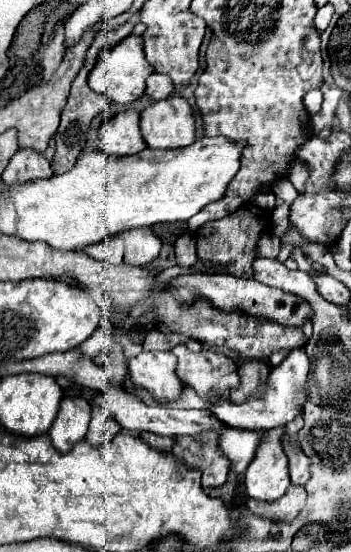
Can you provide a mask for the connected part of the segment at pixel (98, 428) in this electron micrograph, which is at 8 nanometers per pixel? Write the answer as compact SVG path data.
M94 407L92 409L92 421L86 433L86 441L90 445L104 445L106 441L110 441L116 433L120 431L120 425L114 421L114 417L102 409L102 407Z

